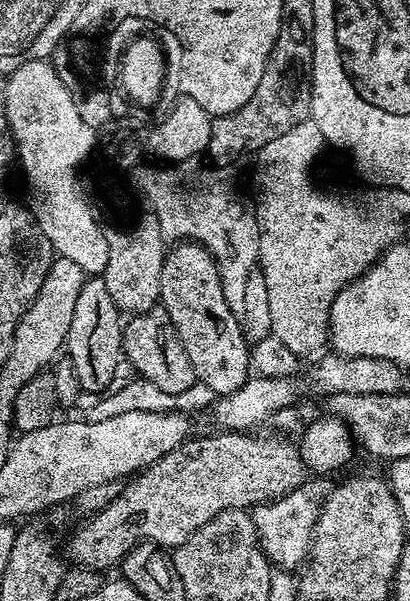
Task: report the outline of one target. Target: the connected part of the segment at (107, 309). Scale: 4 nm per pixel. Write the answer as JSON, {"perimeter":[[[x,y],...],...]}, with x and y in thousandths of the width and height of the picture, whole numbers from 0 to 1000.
{"perimeter":[[[220,459],[200,474],[159,581],[185,614],[200,652],[256,654],[278,642],[276,624],[302,589],[302,536],[298,519],[263,486],[254,459]]]}

